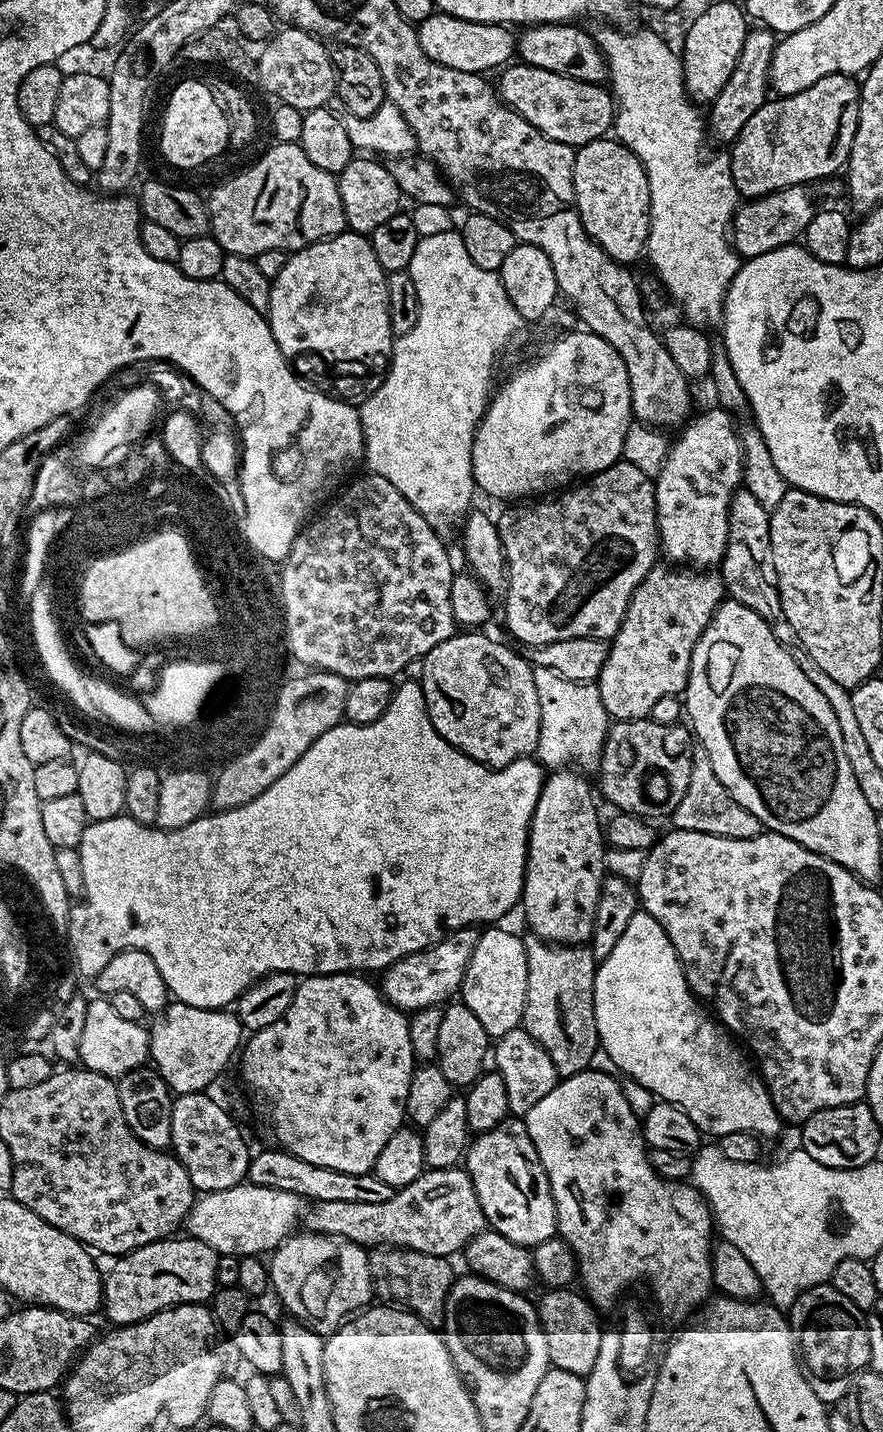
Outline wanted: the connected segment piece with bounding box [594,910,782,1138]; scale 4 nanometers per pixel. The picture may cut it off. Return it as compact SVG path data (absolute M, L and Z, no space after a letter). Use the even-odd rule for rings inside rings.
M636 911L634 918L630 918L626 930L622 930L622 938L618 938L617 944L614 945L614 950L610 950L610 954L605 960L599 961L596 977L594 978L594 1018L600 1035L600 1048L606 1054L610 1054L610 1058L615 1062L617 1069L621 1073L624 1071L623 1075L627 1079L646 1086L646 1090L650 1090L657 1101L664 1101L681 1108L689 1116L690 1121L694 1122L694 1126L700 1129L701 1133L708 1135L709 1132L713 1136L712 1138L719 1138L735 1132L750 1132L760 1138L779 1134L780 1128L782 1129L782 1121L776 1112L774 1102L770 1098L768 1088L764 1085L763 1076L754 1067L753 1061L749 1057L749 1061L744 1057L745 1049L737 1043L732 1033L719 1020L713 1018L709 1009L696 999L696 995L692 993L690 986L686 982L684 968L680 964L678 954L666 934L666 930L662 930L662 926L649 912Z

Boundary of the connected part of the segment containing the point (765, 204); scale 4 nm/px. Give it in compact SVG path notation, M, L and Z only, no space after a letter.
M807 187L783 188L765 196L758 196L741 203L732 215L730 243L742 258L766 254L775 248L797 243L803 237L806 226L817 205L812 205L812 196Z

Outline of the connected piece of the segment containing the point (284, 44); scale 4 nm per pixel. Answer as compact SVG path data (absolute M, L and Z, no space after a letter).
M295 26L281 27L257 55L257 85L281 104L300 111L325 107L336 93L336 68L329 49L313 33Z

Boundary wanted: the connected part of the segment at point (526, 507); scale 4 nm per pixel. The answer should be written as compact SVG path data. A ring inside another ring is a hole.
M621 458L606 470L577 484L580 484L577 488L564 490L569 492L556 494L561 496L505 507L508 509L495 517L506 565L504 620L508 623L509 634L521 640L524 646L562 642L566 638L611 641L620 629L634 590L638 590L648 571L657 563L656 485L653 477L642 474L638 466Z

